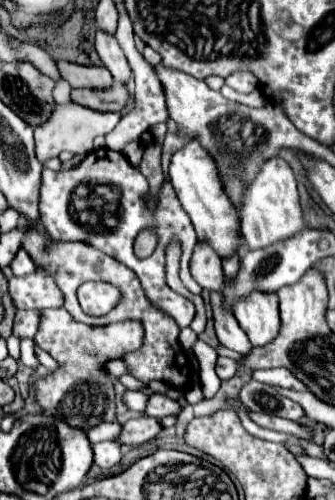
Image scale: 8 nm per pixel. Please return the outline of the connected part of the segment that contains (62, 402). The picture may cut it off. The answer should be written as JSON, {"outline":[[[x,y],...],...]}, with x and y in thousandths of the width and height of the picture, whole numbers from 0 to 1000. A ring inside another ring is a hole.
{"outline":[[[176,614],[128,618],[116,626],[116,662],[99,674],[104,690],[140,702],[158,718],[182,726],[176,742],[158,742],[146,754],[116,758],[110,802],[134,826],[194,838],[218,854],[266,858],[307,842],[343,842],[343,758],[313,750],[307,726],[325,718],[355,718],[379,702],[403,702],[427,678],[427,654],[415,642],[367,642],[319,654],[266,654],[218,642],[218,634]]]}

